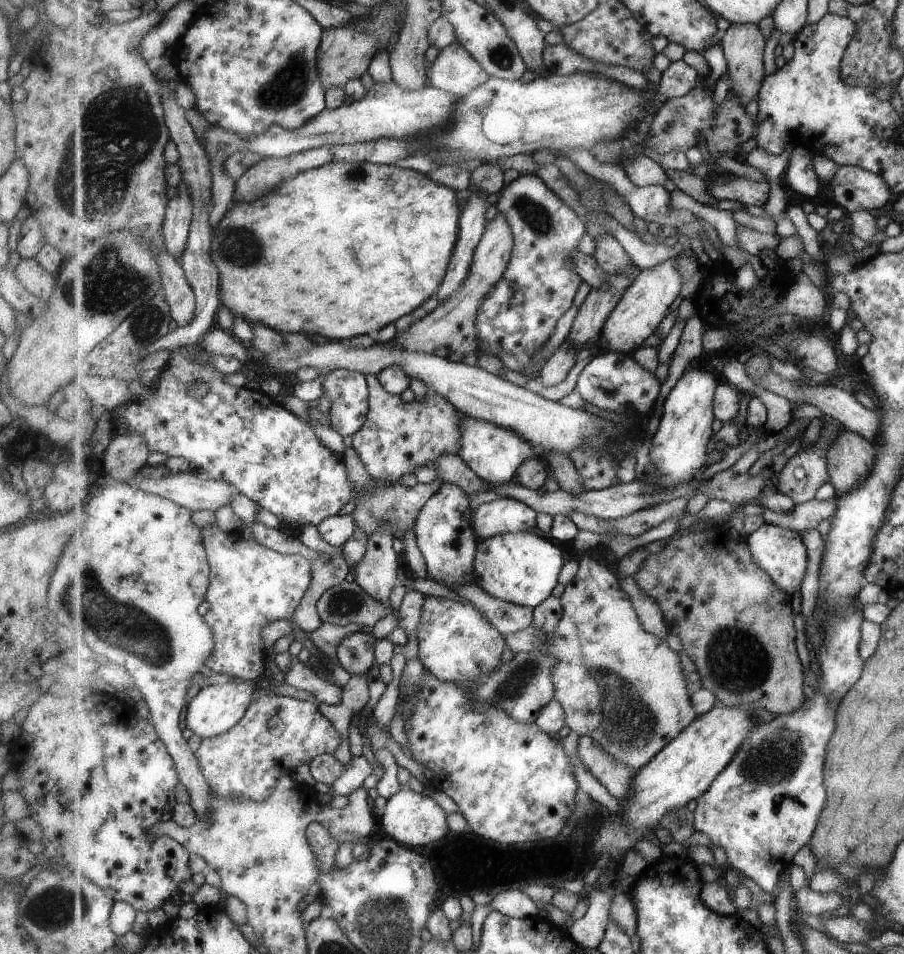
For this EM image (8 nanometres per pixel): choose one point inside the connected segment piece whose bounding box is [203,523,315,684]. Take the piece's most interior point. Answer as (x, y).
(252, 586)

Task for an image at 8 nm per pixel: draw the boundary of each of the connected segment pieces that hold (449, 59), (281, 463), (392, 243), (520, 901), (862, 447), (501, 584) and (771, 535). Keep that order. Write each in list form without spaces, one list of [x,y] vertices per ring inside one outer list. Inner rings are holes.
[[[459,42],[446,46],[429,64],[429,86],[466,96],[491,76]]]
[[[199,345],[175,349],[172,357],[161,368],[156,385],[149,387],[152,395],[140,401],[132,399],[127,406],[115,408],[117,414],[110,414],[104,421],[101,432],[112,427],[111,440],[117,435],[144,435],[153,452],[181,456],[212,478],[234,484],[239,493],[252,498],[260,508],[266,508],[275,514],[279,518],[282,531],[284,526],[289,526],[298,536],[307,522],[317,526],[325,519],[335,516],[353,496],[354,483],[348,479],[348,467],[342,456],[325,448],[315,430],[305,420],[289,412],[277,399],[259,390],[250,389],[248,385],[235,387],[227,384],[225,374],[219,372],[217,367],[196,359],[201,350]],[[195,380],[210,384],[210,393],[202,400],[193,400],[187,394],[189,386]]]
[[[331,162],[308,171],[300,172],[299,175],[293,178],[287,179],[273,194],[262,196],[260,199],[255,199],[252,203],[237,203],[229,205],[223,218],[218,222],[218,225],[214,228],[213,238],[210,248],[210,253],[213,262],[218,266],[221,278],[220,294],[222,297],[222,306],[225,305],[229,310],[232,310],[235,316],[242,318],[249,318],[251,325],[253,322],[257,324],[265,324],[273,330],[279,330],[279,332],[307,332],[311,336],[324,336],[330,340],[345,340],[359,336],[359,334],[374,335],[378,330],[381,330],[387,324],[391,322],[397,322],[402,316],[411,314],[416,308],[419,308],[425,301],[428,301],[435,295],[440,284],[444,282],[445,275],[448,271],[450,260],[452,259],[453,249],[456,247],[457,239],[460,236],[460,218],[462,215],[461,202],[459,202],[458,191],[451,190],[447,186],[437,184],[435,180],[431,180],[428,175],[417,172],[411,169],[402,169],[397,165],[380,165],[377,163],[368,162]],[[357,240],[359,240],[359,272],[357,272]]]
[[[511,889],[497,893],[489,903],[492,910],[497,910],[510,917],[535,918],[542,915],[542,911],[525,891]]]
[[[847,429],[828,452],[830,480],[838,495],[851,492],[871,476],[877,460],[873,441]]]
[[[532,531],[503,533],[479,541],[473,578],[491,596],[535,608],[553,594],[565,565],[563,549],[551,538],[535,535]]]
[[[766,522],[759,530],[748,535],[747,541],[757,564],[769,572],[782,589],[785,589],[789,594],[798,596],[810,561],[809,551],[801,534]]]

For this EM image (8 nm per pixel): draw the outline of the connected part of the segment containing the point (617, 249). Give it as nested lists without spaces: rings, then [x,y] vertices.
[[[609,233],[599,237],[599,242],[595,247],[595,257],[608,275],[628,273],[633,267],[636,267],[633,265],[631,256],[621,246],[621,242]]]

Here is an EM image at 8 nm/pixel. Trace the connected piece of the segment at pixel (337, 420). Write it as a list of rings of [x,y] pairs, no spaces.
[[[335,369],[327,375],[324,384],[325,394],[331,402],[330,422],[341,436],[354,435],[364,427],[370,409],[370,390],[368,377],[359,371]]]

